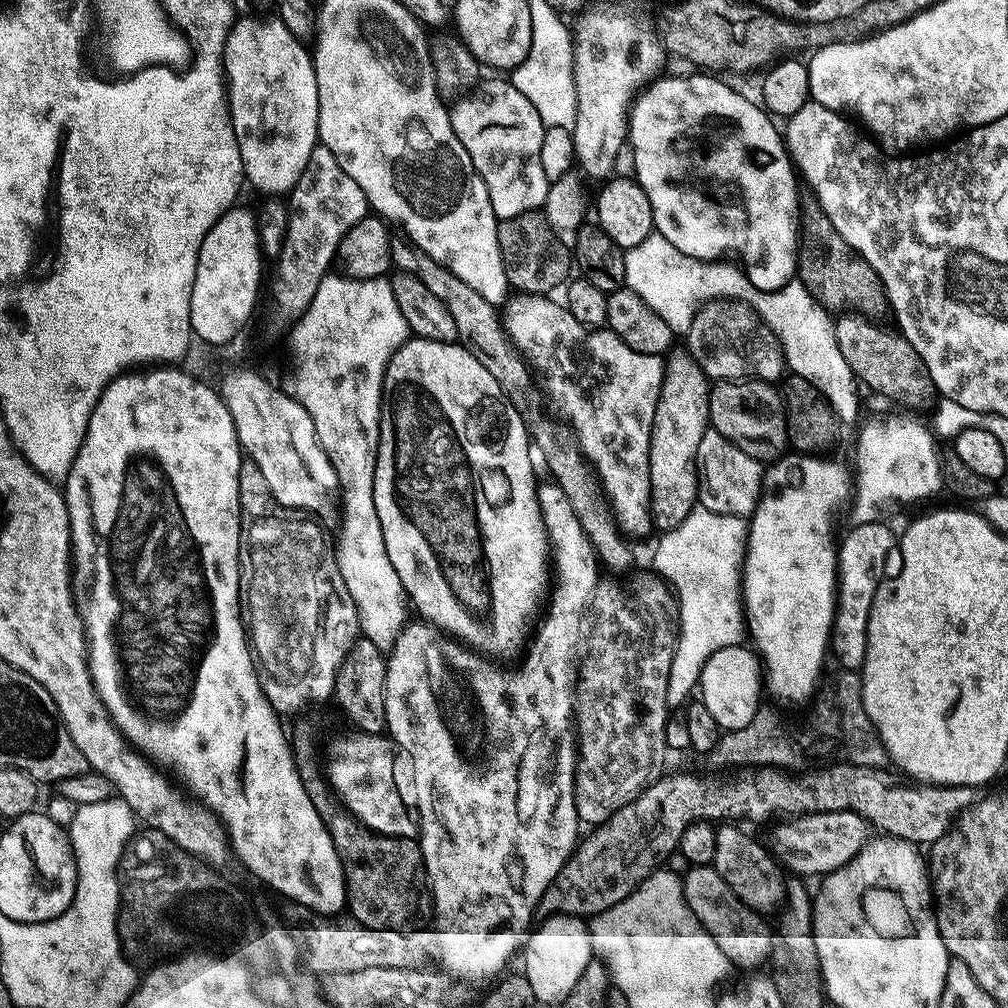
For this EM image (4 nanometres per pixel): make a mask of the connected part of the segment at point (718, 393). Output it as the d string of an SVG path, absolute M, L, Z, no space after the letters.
M745 378L713 383L708 393L708 418L714 431L761 462L775 462L790 448L788 413L781 393L772 388L775 387L771 383Z

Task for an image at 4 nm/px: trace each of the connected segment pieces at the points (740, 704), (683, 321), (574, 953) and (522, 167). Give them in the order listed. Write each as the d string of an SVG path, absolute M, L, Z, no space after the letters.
M733 646L718 650L704 663L704 669L700 672L698 688L699 691L704 691L702 699L706 710L714 714L724 730L747 726L754 718L756 709L762 704L762 664L751 647L744 647Z
M653 234L647 236L642 242L638 242L638 246L624 252L624 265L626 266L624 282L634 294L638 294L638 298L642 298L642 302L646 302L646 306L650 306L656 311L666 322L666 326L670 326L673 333L676 334L686 334L690 330L692 319L695 318L701 304L720 297L744 300L746 303L756 300L756 304L760 304L758 308L764 308L764 312L768 312L767 316L772 316L772 312L776 312L776 304L772 304L772 300L768 300L768 296L756 296L756 287L748 281L747 271L743 267L735 268L732 264L720 263L724 262L699 260L693 256L682 254L682 250L678 250L678 246L666 242L666 238L662 238L659 234Z
M558 920L552 921L550 926L542 932L533 931L524 944L526 952L522 972L533 987L537 1003L541 1005L563 1003L574 988L574 983L581 977L582 970L592 959L591 941L585 933L582 935L570 930L558 930L562 926Z
M507 79L486 80L479 85L480 92L472 90L461 95L451 105L450 115L454 134L458 142L466 146L466 154L470 154L474 170L478 170L486 182L490 206L494 206L497 221L502 221L544 207L549 182L546 174L542 174L539 154L545 127L526 94L518 91L511 82Z

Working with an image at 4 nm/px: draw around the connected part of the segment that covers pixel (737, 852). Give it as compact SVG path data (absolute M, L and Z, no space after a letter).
M716 828L716 859L714 867L722 882L734 890L745 909L753 913L772 912L786 900L786 879L781 865L760 844L752 844L748 836L743 836L736 828Z

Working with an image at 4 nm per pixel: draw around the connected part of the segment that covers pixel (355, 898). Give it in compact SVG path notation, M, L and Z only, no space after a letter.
M335 795L316 796L312 800L314 810L318 810L318 818L322 818L324 829L334 842L334 850L344 852L340 862L344 865L346 908L352 911L351 919L376 932L407 929L424 896L426 873L424 854L420 851L419 843L408 840L405 844L392 844L392 836L376 840L376 832L360 823L347 808L332 812L332 804L337 800Z

